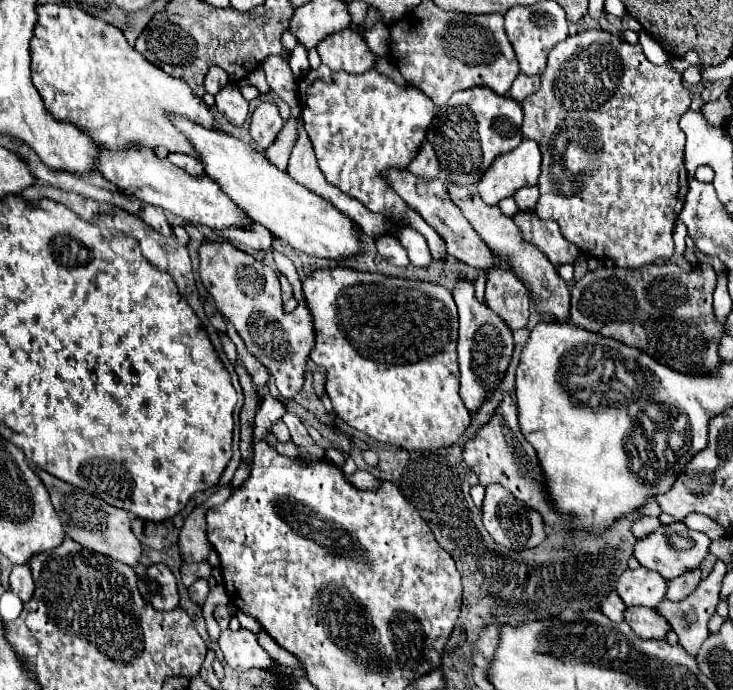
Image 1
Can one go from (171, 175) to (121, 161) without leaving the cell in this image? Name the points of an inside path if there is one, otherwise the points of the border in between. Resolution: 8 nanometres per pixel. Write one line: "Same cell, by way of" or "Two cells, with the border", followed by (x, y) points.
Same cell, by way of (143, 176)

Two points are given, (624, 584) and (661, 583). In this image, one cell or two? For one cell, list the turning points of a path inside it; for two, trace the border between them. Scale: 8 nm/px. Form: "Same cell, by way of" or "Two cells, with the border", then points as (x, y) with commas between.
Same cell, by way of (645, 584)

